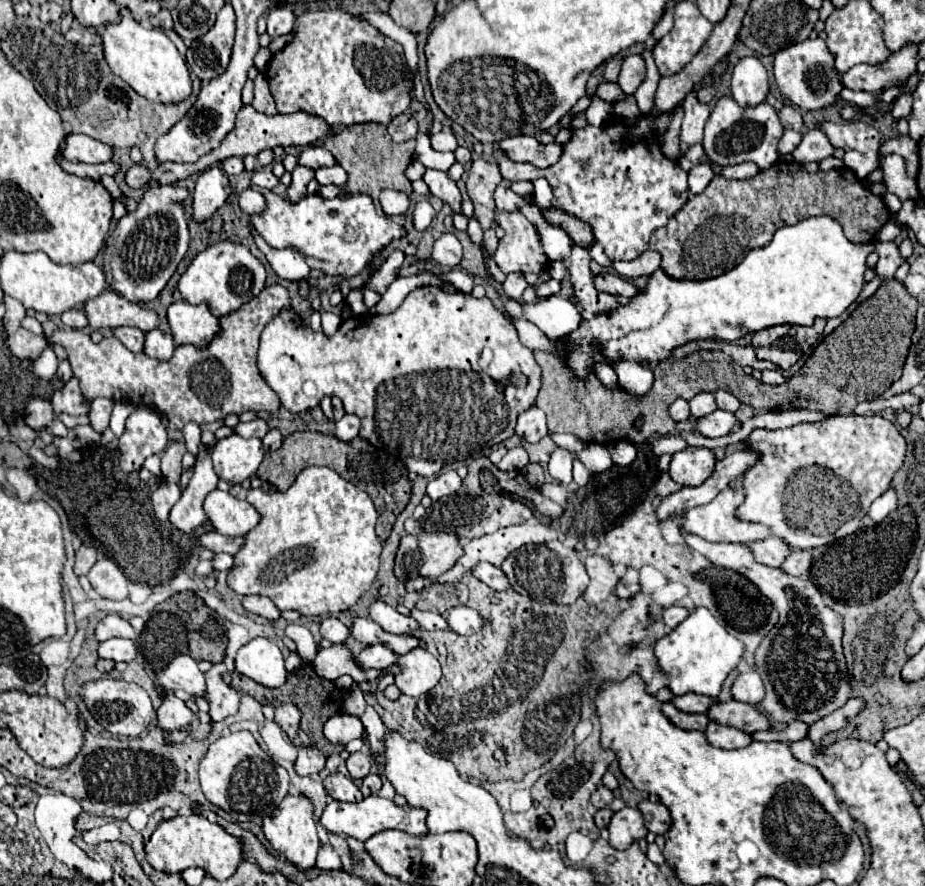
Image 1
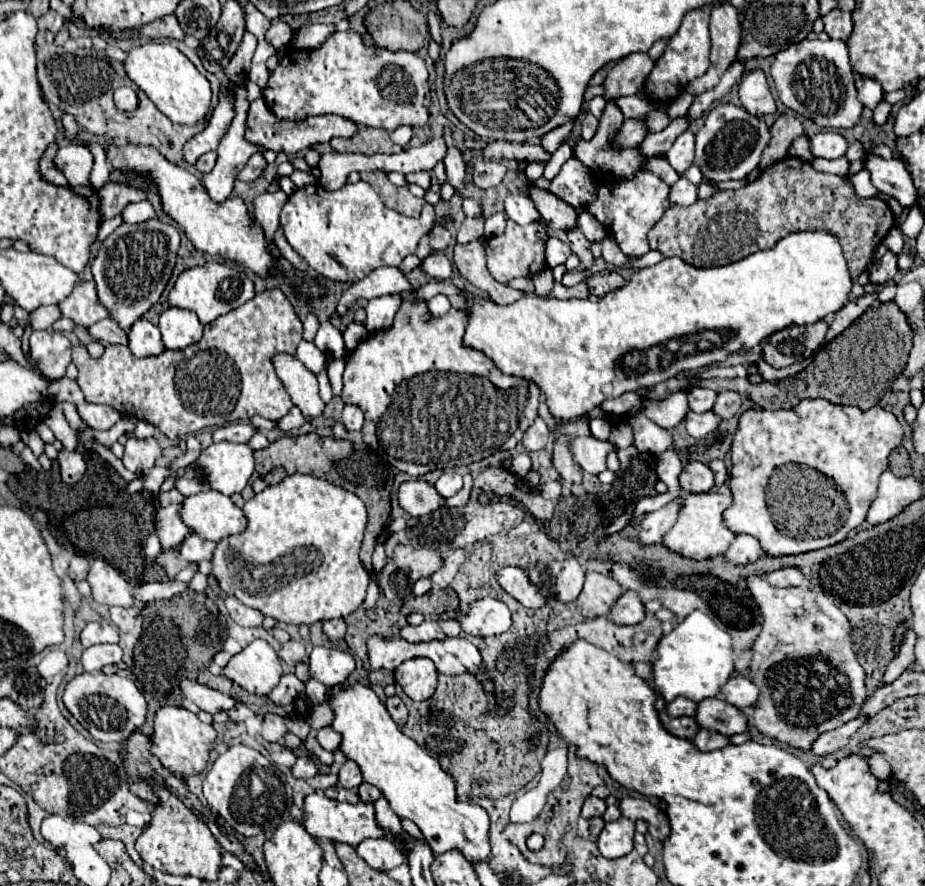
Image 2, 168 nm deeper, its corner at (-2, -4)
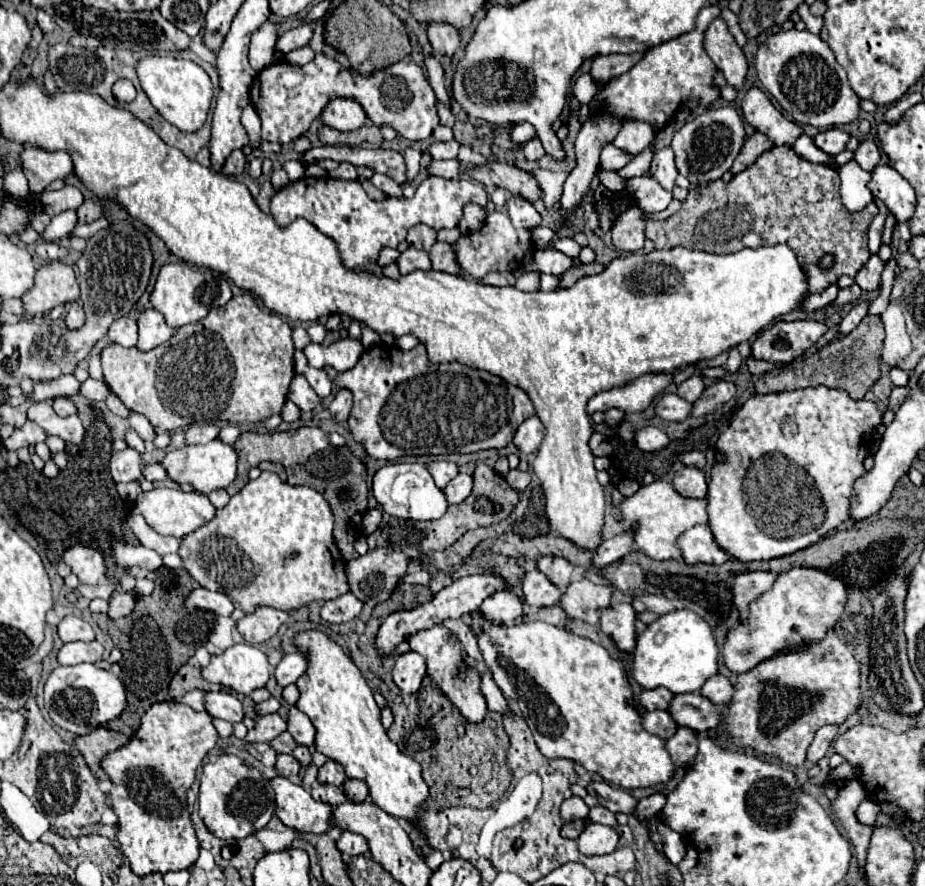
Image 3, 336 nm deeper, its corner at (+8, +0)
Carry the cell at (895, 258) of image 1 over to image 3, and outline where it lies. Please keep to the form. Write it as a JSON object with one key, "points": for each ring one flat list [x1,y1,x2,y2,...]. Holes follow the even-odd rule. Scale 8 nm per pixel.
{"points":[[871,255,867,265,863,265,863,269,855,275,855,283,863,291,873,291,881,283,881,271,883,271,883,261,879,259,879,255]]}

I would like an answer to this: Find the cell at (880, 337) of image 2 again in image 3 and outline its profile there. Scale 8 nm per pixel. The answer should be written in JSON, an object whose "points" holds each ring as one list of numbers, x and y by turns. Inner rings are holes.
{"points":[[865,315,861,325,855,327,849,335,831,341,823,349,815,351,809,359,787,363,777,371,765,373,755,381,755,393,781,393,781,391,793,391,793,389,805,389,805,387,817,387,825,385,829,389,843,389,849,393,851,399,859,401,865,397,869,387,879,379,879,359,883,351,883,339,885,329,879,315]]}

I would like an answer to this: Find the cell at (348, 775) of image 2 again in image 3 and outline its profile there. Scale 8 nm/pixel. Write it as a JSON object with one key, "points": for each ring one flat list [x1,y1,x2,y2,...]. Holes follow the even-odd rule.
{"points":[[329,759,323,767,319,767,319,777,317,777,319,783,331,783,331,785,341,787,345,783,345,779,347,779,345,769,337,761,331,761]]}

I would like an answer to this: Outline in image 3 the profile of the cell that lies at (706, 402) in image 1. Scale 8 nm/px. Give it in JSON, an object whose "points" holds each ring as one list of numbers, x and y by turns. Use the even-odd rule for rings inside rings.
{"points":[[699,375,689,377,687,381,683,381,683,383,677,387,677,395,683,397,685,401,689,401,689,403,695,403,695,401,701,397,703,391,705,391,705,385,703,385,703,381,701,381]]}

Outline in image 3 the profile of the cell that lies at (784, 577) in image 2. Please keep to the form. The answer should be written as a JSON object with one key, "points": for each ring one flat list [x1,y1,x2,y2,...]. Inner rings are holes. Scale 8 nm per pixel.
{"points":[[749,571,741,573,733,579,733,601,739,609,739,621,747,623,749,619,749,605,755,597,763,595,775,583,775,573,771,571]]}

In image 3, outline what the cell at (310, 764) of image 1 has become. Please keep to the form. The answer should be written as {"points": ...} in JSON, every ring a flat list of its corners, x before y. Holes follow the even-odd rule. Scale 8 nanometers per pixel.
{"points":[[277,755,275,769,279,771,279,775,287,777,289,781,299,783,299,769,301,769,301,765,299,765,299,761,293,755]]}

